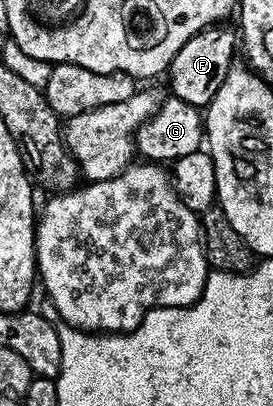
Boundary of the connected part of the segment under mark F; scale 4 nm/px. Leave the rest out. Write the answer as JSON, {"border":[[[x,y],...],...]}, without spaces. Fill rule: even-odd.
{"border":[[[216,23],[207,26],[193,39],[173,55],[171,64],[166,70],[165,78],[171,84],[170,96],[179,100],[184,100],[196,107],[204,107],[223,89],[223,84],[227,81],[227,76],[231,73],[231,60],[237,57],[237,33],[234,28],[230,29],[230,24]]]}

